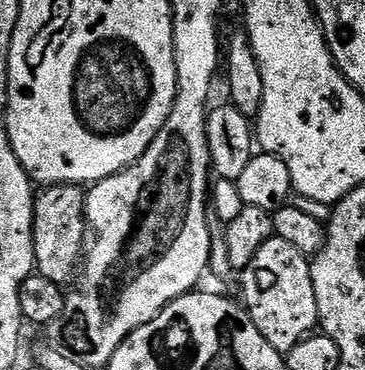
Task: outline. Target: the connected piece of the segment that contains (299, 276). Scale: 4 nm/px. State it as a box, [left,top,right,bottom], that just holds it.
[240,237,319,353]

